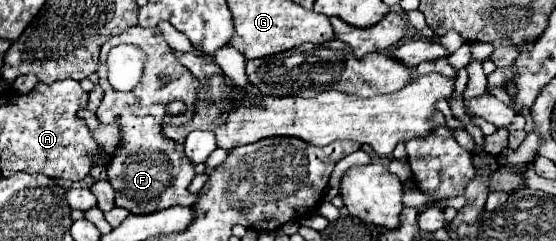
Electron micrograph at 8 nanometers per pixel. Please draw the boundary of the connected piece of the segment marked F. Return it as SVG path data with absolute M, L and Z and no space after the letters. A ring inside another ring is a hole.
M129 27L125 33L113 37L109 43L101 49L101 59L107 61L107 53L113 47L113 43L129 43L129 39L137 39L133 43L139 43L141 49L147 55L145 71L141 81L131 91L115 91L107 81L107 69L99 69L101 87L105 91L105 97L97 109L97 117L101 123L119 123L123 129L121 145L107 167L109 183L115 189L115 205L125 207L135 215L145 215L153 211L161 211L173 205L193 205L199 195L193 195L187 191L191 179L195 177L193 163L183 155L183 147L165 139L161 133L163 123L181 125L193 117L195 109L195 93L197 93L197 79L177 61L169 45L165 43L161 31L157 27L143 29L143 27ZM163 77L169 77L169 81L163 81ZM173 101L183 101L185 111L181 115L171 115L167 105Z

